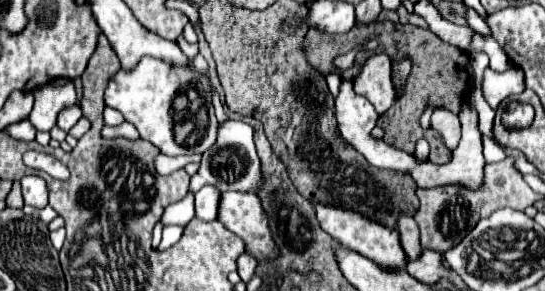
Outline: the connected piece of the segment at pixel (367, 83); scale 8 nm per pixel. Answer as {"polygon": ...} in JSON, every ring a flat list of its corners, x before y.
{"polygon":[[381,52,365,62,361,74,353,82,355,92,359,96,365,96,375,106,379,115,385,113,395,101,391,73,391,59]]}

